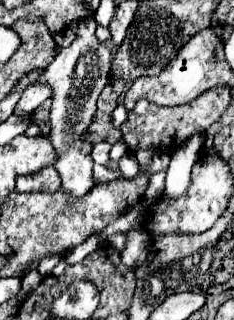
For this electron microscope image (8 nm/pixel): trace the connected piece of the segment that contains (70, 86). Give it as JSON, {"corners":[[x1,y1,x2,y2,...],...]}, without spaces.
{"corners":[[82,18,74,20,70,28,76,34,76,40,58,54,52,64,46,68,44,76,40,82,46,82,52,86,52,110,50,110,50,122,52,122,52,132,50,132,50,142,54,144,56,152,60,154,58,162,54,168,58,170,62,178,62,190,74,198,80,200,84,194,88,194,94,186,92,180,92,166,94,160,90,156,92,144,82,140,82,134,90,126,94,112,96,112,96,98,102,92,102,88,108,82,108,72,110,72,110,50,106,44,100,44,94,36,96,22,94,18]]}

